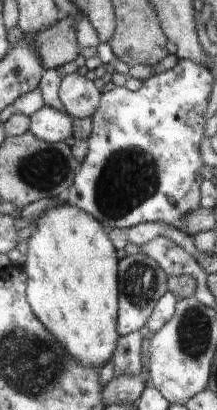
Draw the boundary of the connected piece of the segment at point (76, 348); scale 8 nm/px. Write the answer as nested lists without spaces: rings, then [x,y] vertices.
[[[55,202],[37,218],[35,230],[28,239],[27,260],[23,267],[28,274],[26,298],[33,314],[79,364],[95,368],[105,366],[120,340],[117,334],[117,256],[105,226],[91,214],[69,206],[67,202]]]

